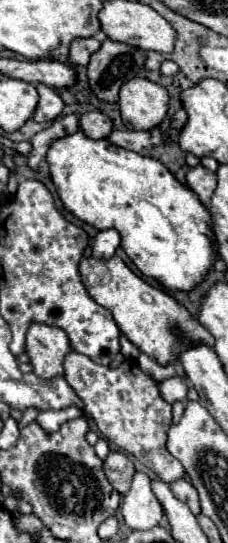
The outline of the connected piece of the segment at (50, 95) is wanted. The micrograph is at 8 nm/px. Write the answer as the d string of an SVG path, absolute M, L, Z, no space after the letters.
M38 85L38 107L32 115L34 121L42 123L42 121L54 121L62 109L64 109L64 101L60 99L58 91L54 87L48 85Z

